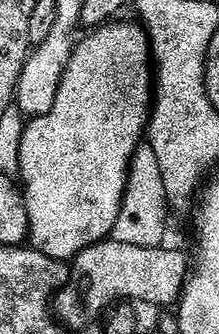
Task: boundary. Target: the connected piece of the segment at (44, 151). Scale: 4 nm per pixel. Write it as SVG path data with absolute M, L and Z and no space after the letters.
M108 20L102 26L94 27L90 32L84 33L87 35L80 42L78 39L74 43L71 55L67 61L67 67L57 84L57 94L53 96L53 104L44 114L28 117L19 136L19 169L17 171L17 178L21 183L21 193L23 203L25 204L25 212L27 213L26 241L32 250L39 250L50 258L71 260L79 250L86 248L93 242L106 239L110 235L123 203L123 189L127 186L127 167L130 166L131 158L135 154L137 147L140 146L141 139L144 137L147 129L153 105L153 70L149 65L153 55L147 41L147 31L138 21L119 21Z

